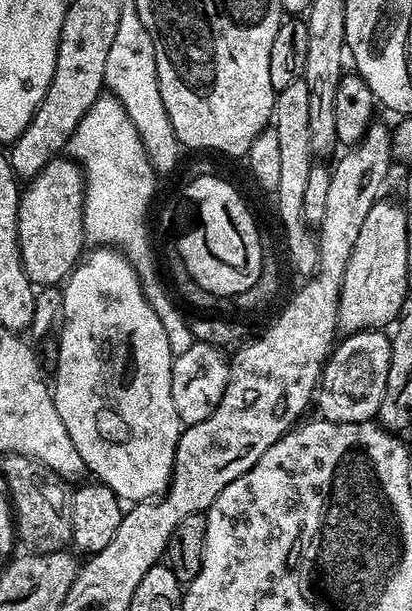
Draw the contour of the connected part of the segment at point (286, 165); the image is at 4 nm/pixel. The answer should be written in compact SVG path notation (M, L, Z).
M303 78L293 81L293 85L277 92L273 126L277 133L277 141L281 141L281 177L277 180L273 199L279 202L279 215L283 218L284 229L287 230L287 247L291 250L296 265L307 271L306 273L311 273L319 262L319 248L312 228L303 217L305 177L309 177L309 169L313 166L309 137L309 85L305 85Z

